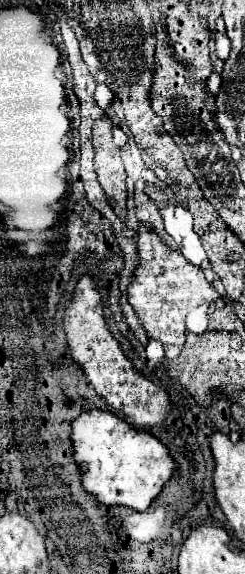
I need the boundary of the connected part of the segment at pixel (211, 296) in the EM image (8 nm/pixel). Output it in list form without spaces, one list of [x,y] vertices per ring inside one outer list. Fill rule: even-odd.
[[[140,224],[138,230],[138,270],[128,290],[128,302],[134,306],[140,324],[146,328],[148,338],[160,340],[166,357],[176,359],[186,340],[186,316],[200,304],[212,304],[220,298],[214,286],[206,280],[204,272],[186,262],[176,250],[166,246],[150,224]]]

